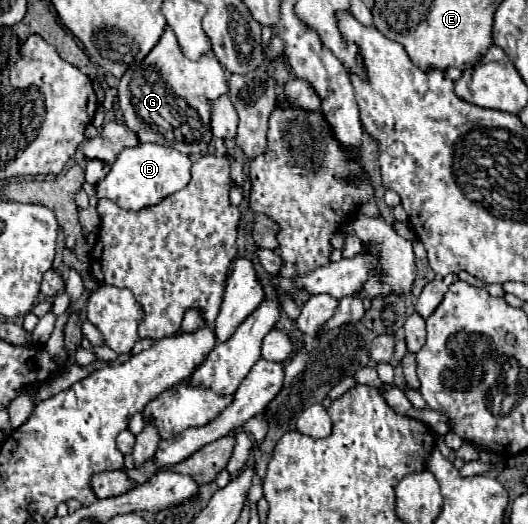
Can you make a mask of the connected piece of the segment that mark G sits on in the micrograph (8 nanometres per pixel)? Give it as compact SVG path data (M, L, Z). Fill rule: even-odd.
M167 26L159 44L145 56L145 60L123 74L117 90L123 122L139 142L171 146L187 156L201 156L213 142L211 106L213 100L227 94L227 78L213 52L197 62L189 60L173 30ZM161 124L167 124L167 130L163 130Z

